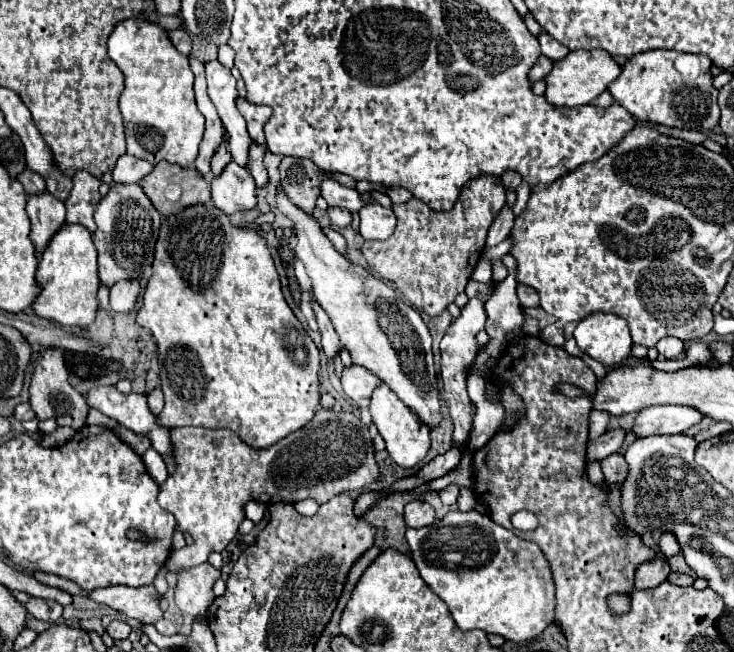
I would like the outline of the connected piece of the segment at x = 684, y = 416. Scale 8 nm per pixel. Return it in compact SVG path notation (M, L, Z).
M663 405L663 407L647 407L639 411L635 419L635 433L639 437L647 435L673 435L685 433L689 427L699 423L705 415L695 407L683 405Z

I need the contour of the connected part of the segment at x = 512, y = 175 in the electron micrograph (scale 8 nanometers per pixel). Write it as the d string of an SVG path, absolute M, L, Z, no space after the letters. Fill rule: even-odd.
M509 170L501 178L505 191L515 191L522 182L521 176L517 171Z

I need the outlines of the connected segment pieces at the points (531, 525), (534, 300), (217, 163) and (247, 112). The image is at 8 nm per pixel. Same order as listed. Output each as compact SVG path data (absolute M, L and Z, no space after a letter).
M524 509L513 515L512 524L519 530L533 531L538 527L538 520L534 513Z
M517 285L517 297L521 301L521 307L539 307L539 293L533 287Z
M223 143L221 147L219 147L219 151L215 153L215 157L213 157L213 161L211 161L211 169L213 169L213 177L217 177L217 175L221 175L221 171L223 171L223 167L227 165L231 161L231 155L229 155L229 151L227 151L227 145Z
M239 97L239 99L237 99L237 109L239 109L239 113L245 117L245 121L247 121L247 129L249 129L251 139L255 139L255 143L259 143L259 145L265 145L263 127L265 127L265 123L269 121L269 117L271 117L271 113L273 113L271 107L253 105L253 103L249 103L247 99Z

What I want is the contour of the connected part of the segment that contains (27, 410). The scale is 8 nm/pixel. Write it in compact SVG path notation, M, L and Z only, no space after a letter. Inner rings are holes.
M19 403L17 407L15 407L15 419L17 421L29 421L29 419L35 419L35 413L33 413L33 409L31 409L31 405L29 403Z

